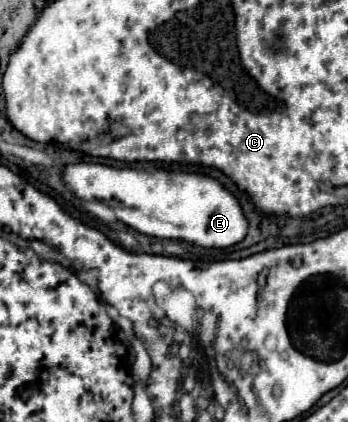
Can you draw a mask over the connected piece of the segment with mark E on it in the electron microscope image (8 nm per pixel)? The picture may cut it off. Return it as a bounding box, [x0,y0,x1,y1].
[61,163,247,249]

